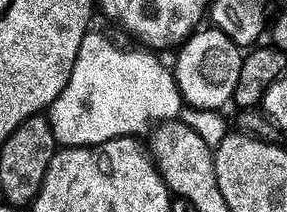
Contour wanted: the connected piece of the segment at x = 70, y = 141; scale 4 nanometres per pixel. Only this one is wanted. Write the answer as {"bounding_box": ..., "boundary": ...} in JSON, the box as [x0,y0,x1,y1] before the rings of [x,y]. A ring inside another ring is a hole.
{"bounding_box":[48,33,184,148],"boundary":[[[91,33],[86,36],[84,45],[80,45],[80,57],[76,61],[76,69],[72,69],[72,77],[48,112],[52,125],[52,133],[56,137],[59,148],[67,147],[99,147],[113,139],[129,139],[141,136],[141,131],[149,132],[155,125],[177,120],[184,110],[181,91],[175,79],[175,72],[161,63],[157,54],[146,49],[125,51],[117,47],[110,39]]]}

